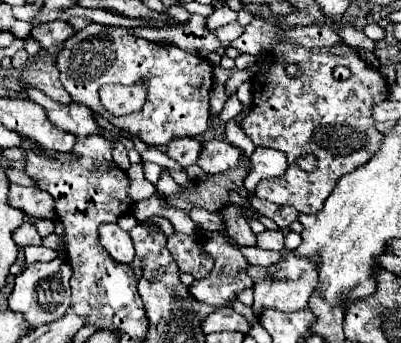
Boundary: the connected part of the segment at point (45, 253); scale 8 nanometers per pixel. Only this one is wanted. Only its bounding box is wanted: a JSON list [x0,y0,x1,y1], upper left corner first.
[24,246,60,264]

